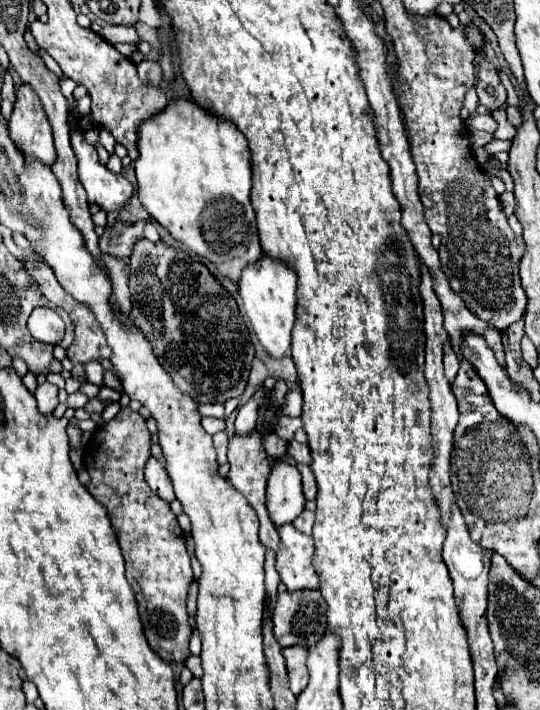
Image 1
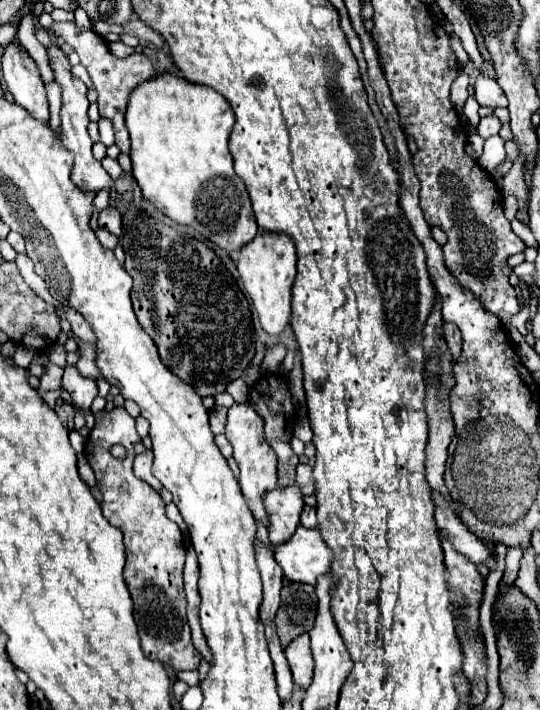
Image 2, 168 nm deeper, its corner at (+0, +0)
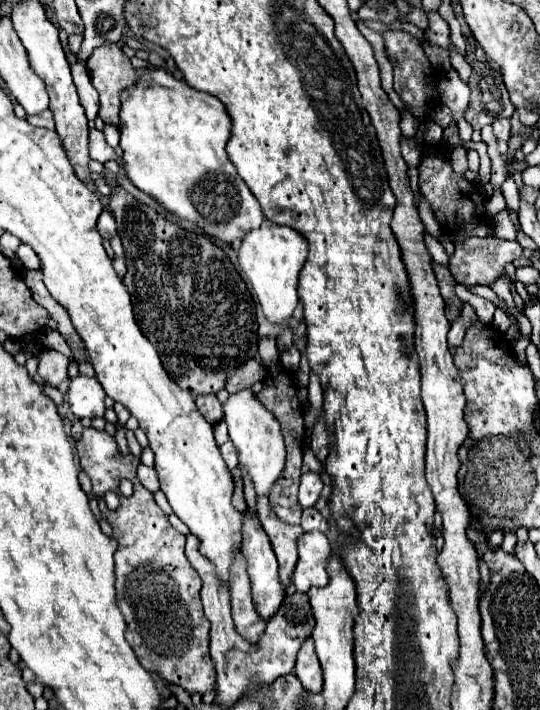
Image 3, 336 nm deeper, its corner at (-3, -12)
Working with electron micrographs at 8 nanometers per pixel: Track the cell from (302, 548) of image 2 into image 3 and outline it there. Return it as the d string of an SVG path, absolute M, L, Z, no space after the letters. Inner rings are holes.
M303 532L297 538L299 562L293 574L297 592L307 592L311 586L325 586L329 582L327 560L331 554L331 542L323 532Z

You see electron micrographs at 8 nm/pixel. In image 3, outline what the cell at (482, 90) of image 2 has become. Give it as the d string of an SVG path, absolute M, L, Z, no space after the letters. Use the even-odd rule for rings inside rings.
M473 58L471 68L467 84L471 90L471 108L465 114L465 120L473 126L473 130L481 130L499 118L511 118L513 104L503 84L501 68L489 58Z

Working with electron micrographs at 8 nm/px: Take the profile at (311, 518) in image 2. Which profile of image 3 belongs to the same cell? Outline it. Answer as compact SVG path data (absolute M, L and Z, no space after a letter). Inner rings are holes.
M305 508L303 518L301 518L301 528L303 530L319 530L319 532L329 532L329 522L319 514L317 508Z

